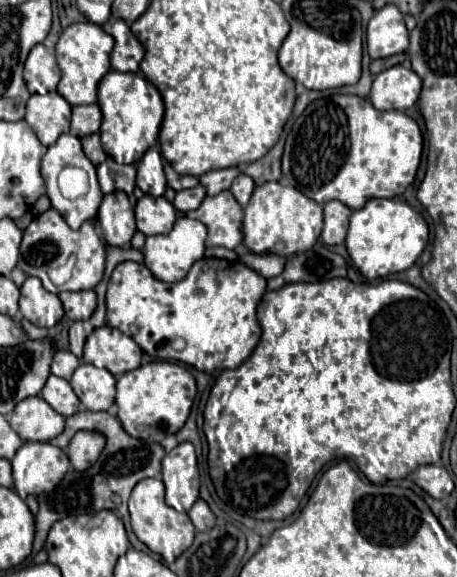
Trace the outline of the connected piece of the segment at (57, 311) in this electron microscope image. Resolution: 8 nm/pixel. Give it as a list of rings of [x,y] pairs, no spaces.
[[[26,277],[26,281],[22,283],[18,305],[20,305],[20,315],[38,327],[50,329],[64,315],[64,307],[58,295],[46,291],[42,287],[42,281],[34,277]]]

